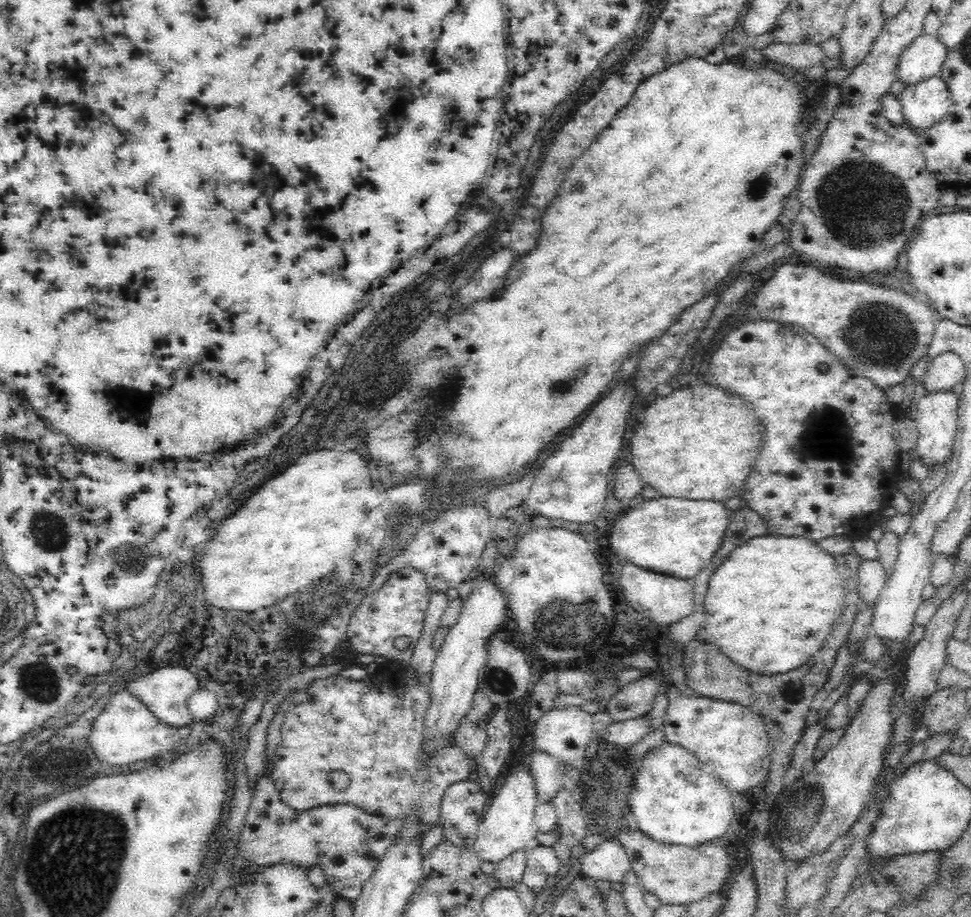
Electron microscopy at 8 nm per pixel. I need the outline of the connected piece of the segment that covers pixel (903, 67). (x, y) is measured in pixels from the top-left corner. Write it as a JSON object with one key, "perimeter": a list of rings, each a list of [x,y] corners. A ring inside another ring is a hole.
{"perimeter":[[[928,33],[919,34],[906,50],[900,56],[900,62],[897,70],[897,80],[903,82],[905,86],[914,84],[919,80],[930,78],[938,75],[942,68],[942,64],[948,58],[948,47],[940,42],[939,35],[932,35]]]}

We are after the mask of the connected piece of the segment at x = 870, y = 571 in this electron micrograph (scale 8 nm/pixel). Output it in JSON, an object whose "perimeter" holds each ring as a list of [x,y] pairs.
{"perimeter":[[[862,559],[857,572],[858,592],[866,606],[872,606],[885,588],[886,568],[876,559]]]}

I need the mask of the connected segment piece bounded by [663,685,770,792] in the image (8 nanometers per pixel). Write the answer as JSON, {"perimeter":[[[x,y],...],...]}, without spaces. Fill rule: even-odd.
{"perimeter":[[[674,685],[667,690],[670,706],[664,716],[664,738],[669,743],[684,746],[686,750],[696,754],[698,760],[706,764],[718,764],[722,768],[722,782],[730,790],[744,792],[758,782],[762,782],[762,774],[754,766],[756,760],[766,758],[769,754],[767,727],[762,716],[749,708],[730,701],[712,700],[708,698],[687,697]]]}

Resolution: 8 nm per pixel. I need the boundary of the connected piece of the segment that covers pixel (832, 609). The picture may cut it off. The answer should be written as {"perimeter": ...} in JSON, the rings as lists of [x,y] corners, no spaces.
{"perimeter":[[[768,534],[751,538],[730,554],[730,558],[714,572],[710,580],[706,594],[703,637],[748,673],[772,676],[800,668],[822,648],[828,634],[832,632],[836,618],[844,609],[845,590],[840,584],[842,580],[836,567],[834,556],[806,537],[777,537]]]}

